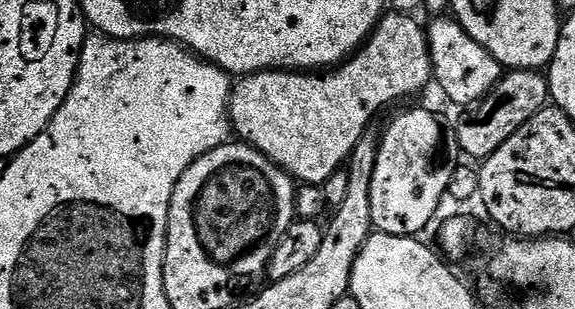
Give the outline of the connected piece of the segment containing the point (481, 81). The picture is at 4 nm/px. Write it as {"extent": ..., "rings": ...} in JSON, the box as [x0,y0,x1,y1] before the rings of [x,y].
{"extent":[426,16,505,107],"rings":[[[436,16],[434,20],[426,26],[427,46],[429,47],[429,55],[431,56],[431,72],[433,74],[434,84],[439,84],[439,89],[452,101],[455,105],[468,105],[474,107],[480,101],[484,101],[493,91],[496,83],[503,77],[505,72],[504,66],[492,53],[485,51],[485,47],[481,47],[481,43],[473,40],[467,32],[463,30],[462,25],[450,16]]]}

